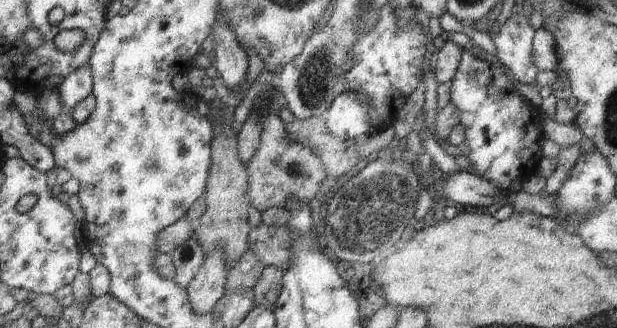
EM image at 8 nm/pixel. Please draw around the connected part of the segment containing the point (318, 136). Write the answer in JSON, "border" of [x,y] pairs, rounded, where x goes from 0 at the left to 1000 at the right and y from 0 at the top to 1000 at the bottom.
{"border":[[[527,354],[498,366],[476,363],[465,378],[464,393],[475,430],[507,454],[507,466],[527,497],[535,546],[562,534],[566,515],[572,515],[579,497],[579,485],[562,473],[564,433],[533,399]]]}

